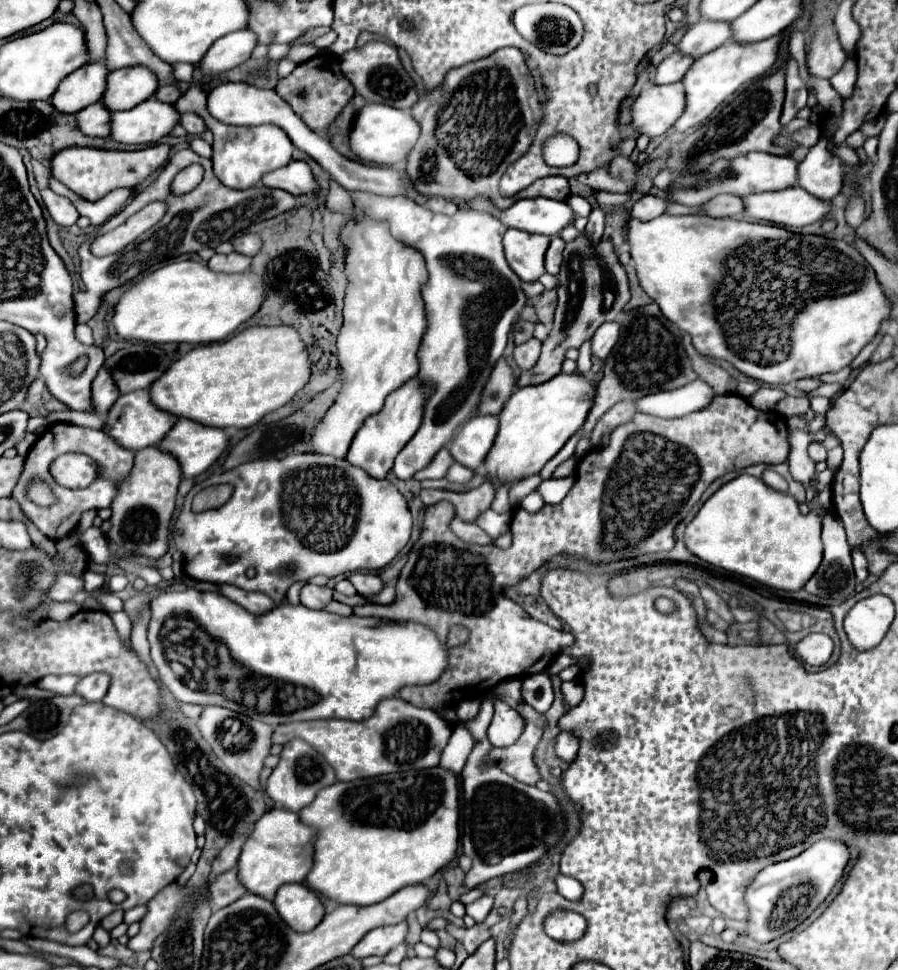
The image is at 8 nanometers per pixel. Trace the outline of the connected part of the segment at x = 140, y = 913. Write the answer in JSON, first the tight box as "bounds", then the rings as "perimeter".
{"bounds":[123,906,147,924],"perimeter":[[[135,906],[135,908],[131,908],[131,910],[125,910],[125,918],[123,918],[123,922],[125,922],[125,924],[139,922],[145,914],[147,914],[147,906]]]}

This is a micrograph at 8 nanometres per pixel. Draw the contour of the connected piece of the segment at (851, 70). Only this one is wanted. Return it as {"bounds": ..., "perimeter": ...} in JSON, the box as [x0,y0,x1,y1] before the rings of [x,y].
{"bounds":[831,52,857,96],"perimeter":[[[847,52],[847,60],[843,64],[843,68],[831,78],[831,86],[843,96],[851,96],[853,86],[855,86],[855,78],[857,78],[857,62],[855,62],[855,54]]]}

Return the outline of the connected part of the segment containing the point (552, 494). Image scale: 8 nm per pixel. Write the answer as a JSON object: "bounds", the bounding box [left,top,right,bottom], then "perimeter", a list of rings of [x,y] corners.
{"bounds":[537,476,573,504],"perimeter":[[[569,476],[569,478],[551,478],[551,480],[545,480],[545,482],[541,482],[539,484],[539,488],[537,488],[537,492],[541,494],[541,498],[545,500],[545,504],[559,504],[563,498],[565,498],[565,494],[571,490],[571,486],[573,486],[573,476]]]}

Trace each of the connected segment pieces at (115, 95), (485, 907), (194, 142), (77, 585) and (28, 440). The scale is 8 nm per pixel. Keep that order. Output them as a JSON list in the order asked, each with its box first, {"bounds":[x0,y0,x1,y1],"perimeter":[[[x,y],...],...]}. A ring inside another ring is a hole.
[{"bounds":[101,66,157,110],"perimeter":[[[131,66],[109,72],[101,102],[109,110],[129,110],[157,90],[157,78],[149,68]]]},{"bounds":[467,894,493,922],"perimeter":[[[483,894],[483,896],[481,896],[481,898],[477,898],[475,902],[467,904],[467,914],[469,914],[475,922],[483,922],[491,908],[493,908],[493,896]]]},{"bounds":[189,136,211,156],"perimeter":[[[199,136],[191,138],[189,148],[191,148],[193,152],[197,152],[199,156],[211,156],[211,146],[209,146],[209,144],[207,144],[203,138],[199,138]]]},{"bounds":[45,574,83,602],"perimeter":[[[55,574],[55,580],[51,584],[51,588],[45,592],[51,600],[57,600],[57,602],[63,602],[63,600],[69,600],[75,592],[79,592],[83,588],[83,582],[71,574]]]},{"bounds":[16,432,38,458],"perimeter":[[[27,432],[24,438],[16,445],[18,455],[25,458],[37,439],[38,437],[35,434]]]}]

